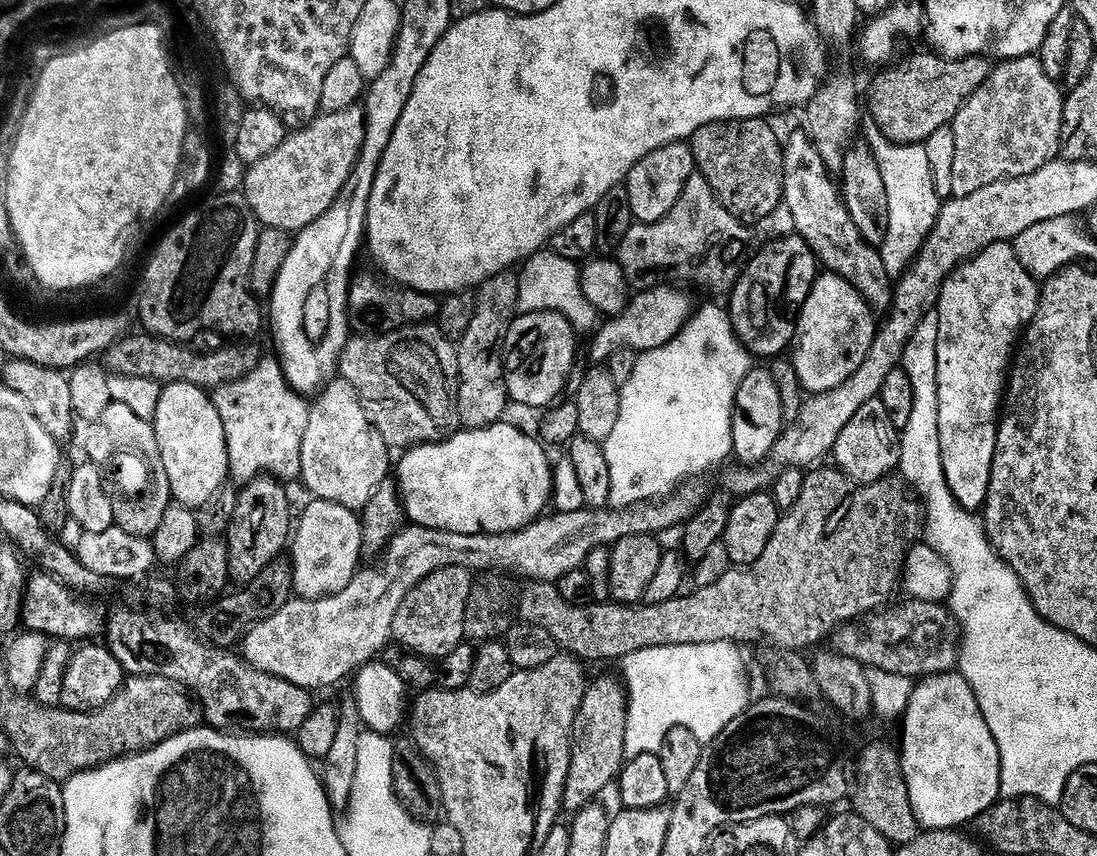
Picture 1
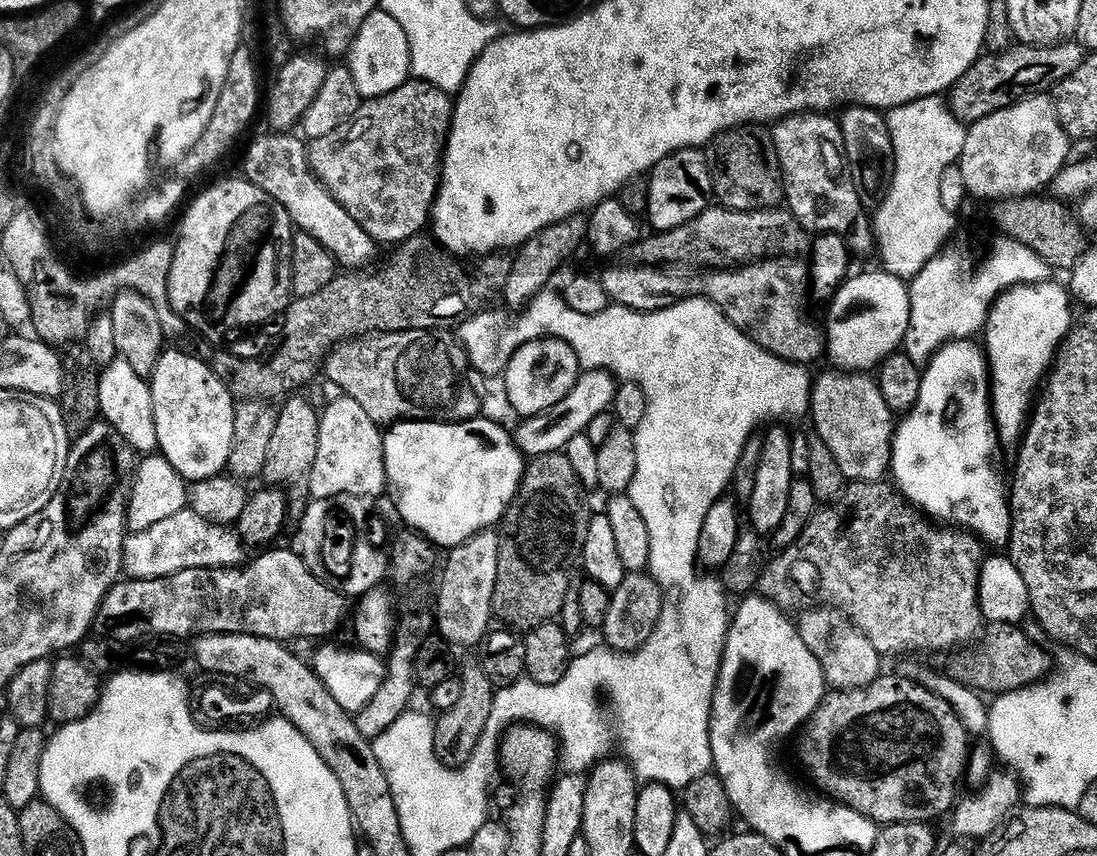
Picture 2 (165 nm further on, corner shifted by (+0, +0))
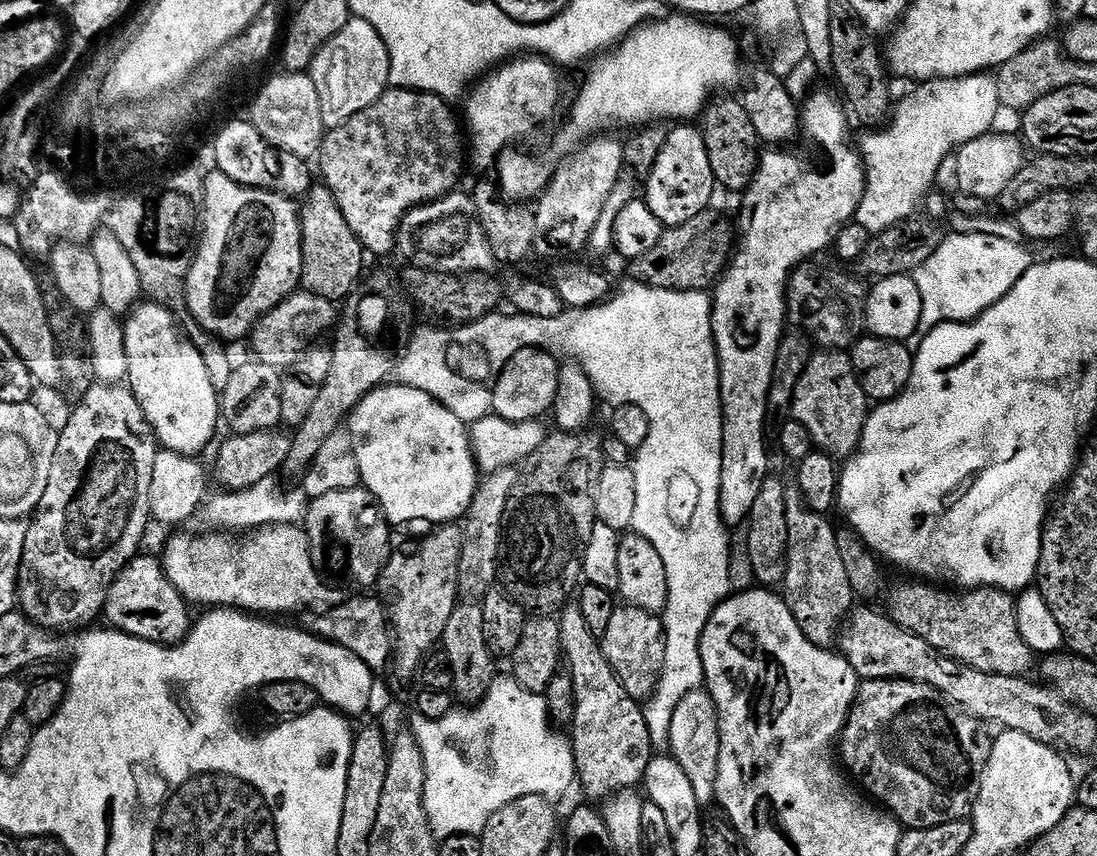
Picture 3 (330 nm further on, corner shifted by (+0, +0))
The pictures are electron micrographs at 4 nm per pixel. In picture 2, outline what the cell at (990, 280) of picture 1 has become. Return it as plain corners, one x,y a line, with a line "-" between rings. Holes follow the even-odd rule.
1051,278
1040,284
1021,284
1009,289
995,303
988,320
986,355
990,365
991,408
1001,437
1021,435
1020,400
1026,399
1028,392
1039,386
1040,379
1047,374
1048,367
1060,348
1060,343
1062,348
1069,339
1074,300
1065,285
1063,288
1055,282

